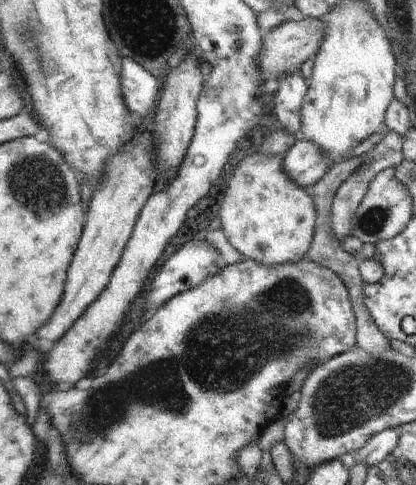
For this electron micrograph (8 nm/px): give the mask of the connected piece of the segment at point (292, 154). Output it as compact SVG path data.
M301 137L282 158L284 174L288 174L288 178L300 188L319 182L332 166L332 160L326 158L316 144Z

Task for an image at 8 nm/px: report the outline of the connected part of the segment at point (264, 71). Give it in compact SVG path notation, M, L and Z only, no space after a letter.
M306 18L300 22L283 22L279 26L273 28L270 32L265 32L262 38L262 50L256 58L256 64L260 66L260 78L262 82L266 82L270 79L278 79L278 76L282 74L288 74L292 70L300 70L301 65L306 60L314 57L321 46L321 41L324 35L324 24L319 19Z

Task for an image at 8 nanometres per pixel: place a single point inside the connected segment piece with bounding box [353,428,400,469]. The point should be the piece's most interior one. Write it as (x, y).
(379, 446)

